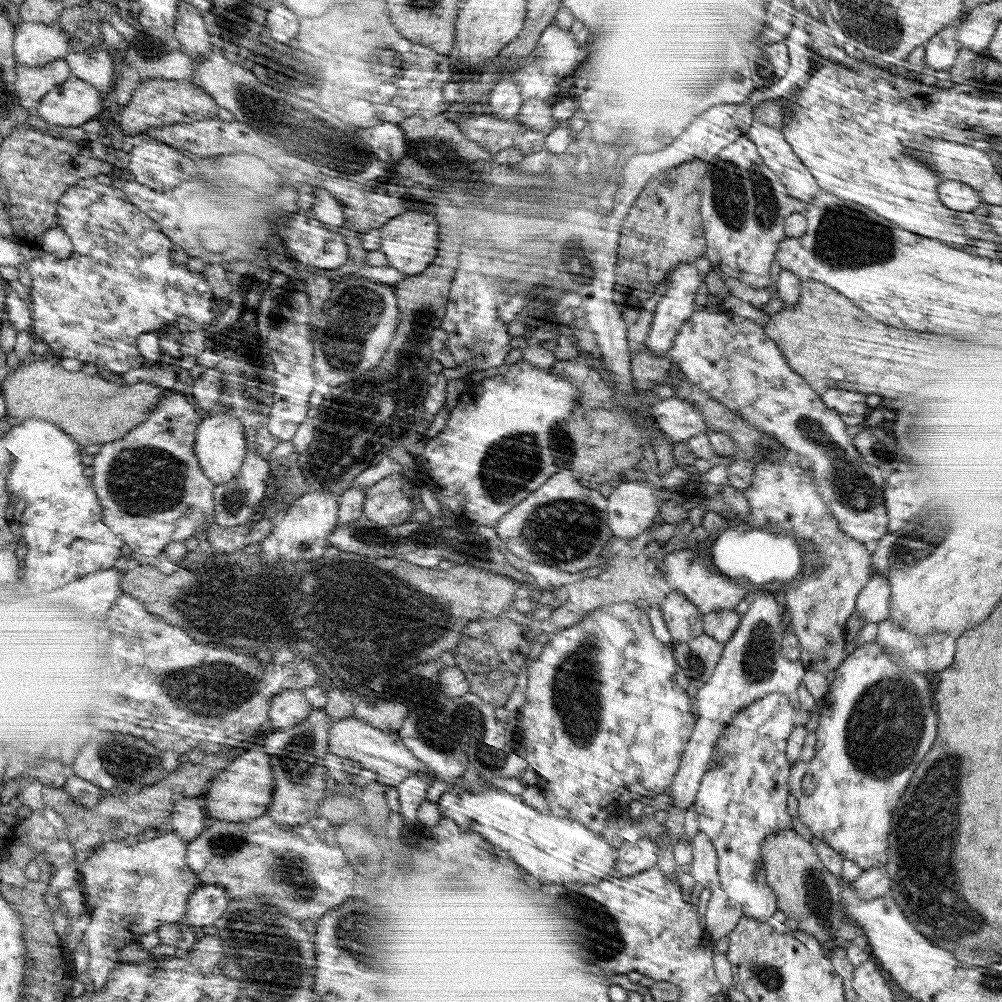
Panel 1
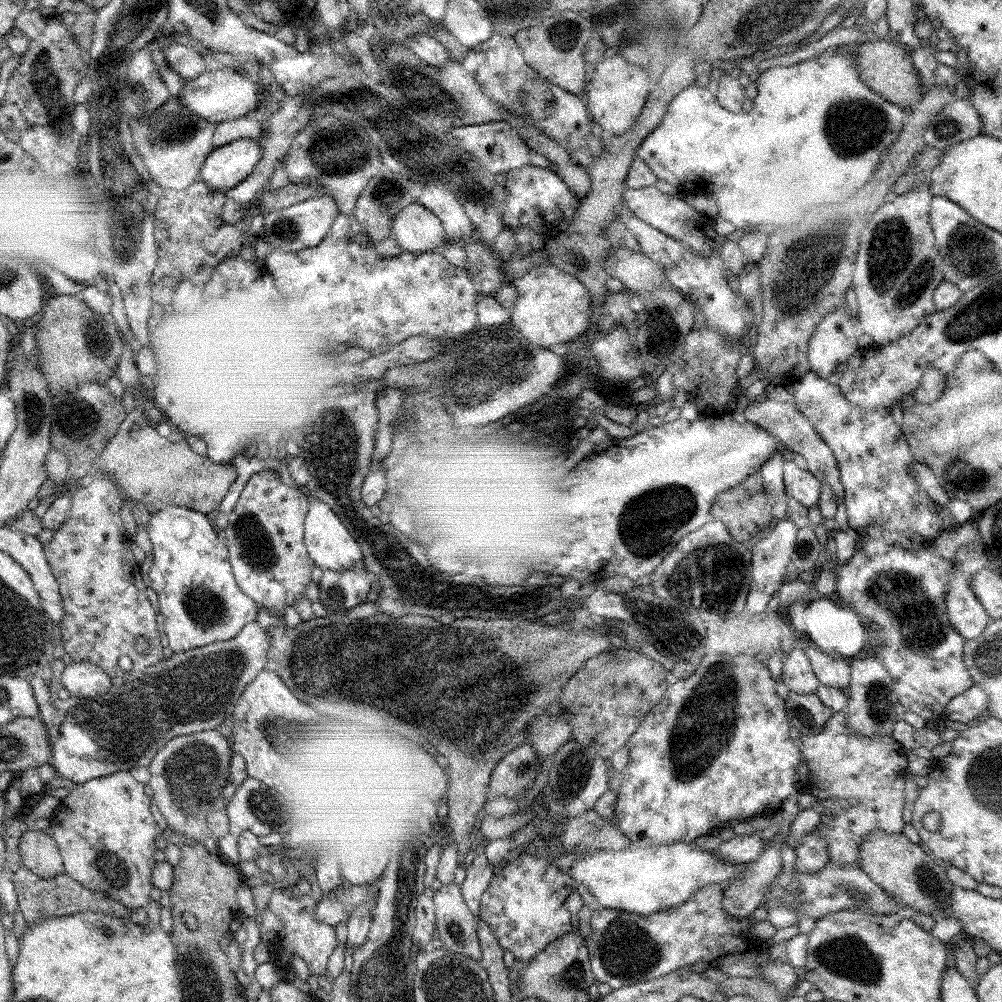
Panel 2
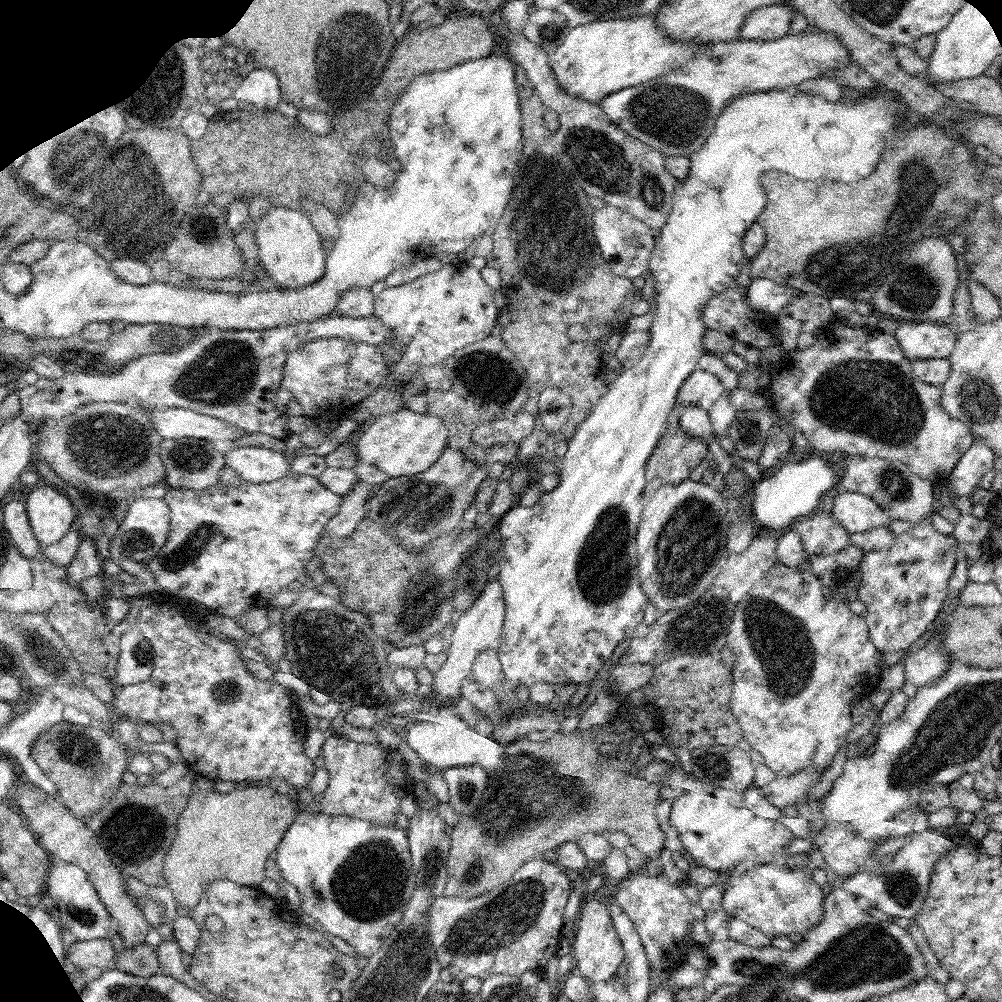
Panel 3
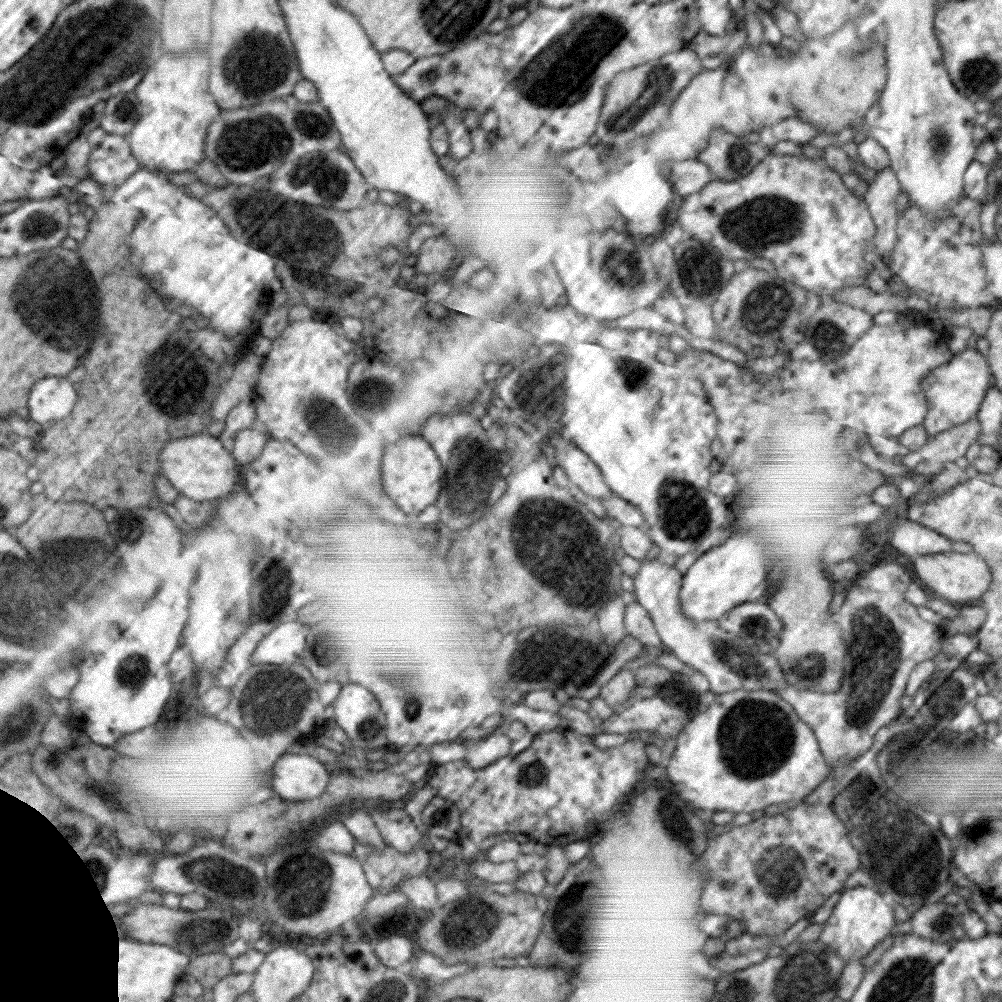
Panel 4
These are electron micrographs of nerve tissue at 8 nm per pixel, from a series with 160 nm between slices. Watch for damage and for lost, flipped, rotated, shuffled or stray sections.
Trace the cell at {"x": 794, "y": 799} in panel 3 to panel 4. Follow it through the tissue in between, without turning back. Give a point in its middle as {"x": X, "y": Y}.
{"x": 881, "y": 198}

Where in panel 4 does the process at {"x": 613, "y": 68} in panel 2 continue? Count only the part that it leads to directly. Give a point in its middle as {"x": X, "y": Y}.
{"x": 200, "y": 465}

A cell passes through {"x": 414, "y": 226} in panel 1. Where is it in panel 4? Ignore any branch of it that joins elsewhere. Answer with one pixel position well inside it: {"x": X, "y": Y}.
{"x": 411, "y": 474}

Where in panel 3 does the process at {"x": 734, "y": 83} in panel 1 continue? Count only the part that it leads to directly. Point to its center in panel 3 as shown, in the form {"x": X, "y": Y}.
{"x": 457, "y": 135}

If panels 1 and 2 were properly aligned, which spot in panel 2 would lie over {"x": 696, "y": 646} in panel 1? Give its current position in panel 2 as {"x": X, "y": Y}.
{"x": 804, "y": 705}

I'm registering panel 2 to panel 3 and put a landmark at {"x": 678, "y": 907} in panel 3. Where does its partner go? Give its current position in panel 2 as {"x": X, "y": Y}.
{"x": 448, "y": 859}

